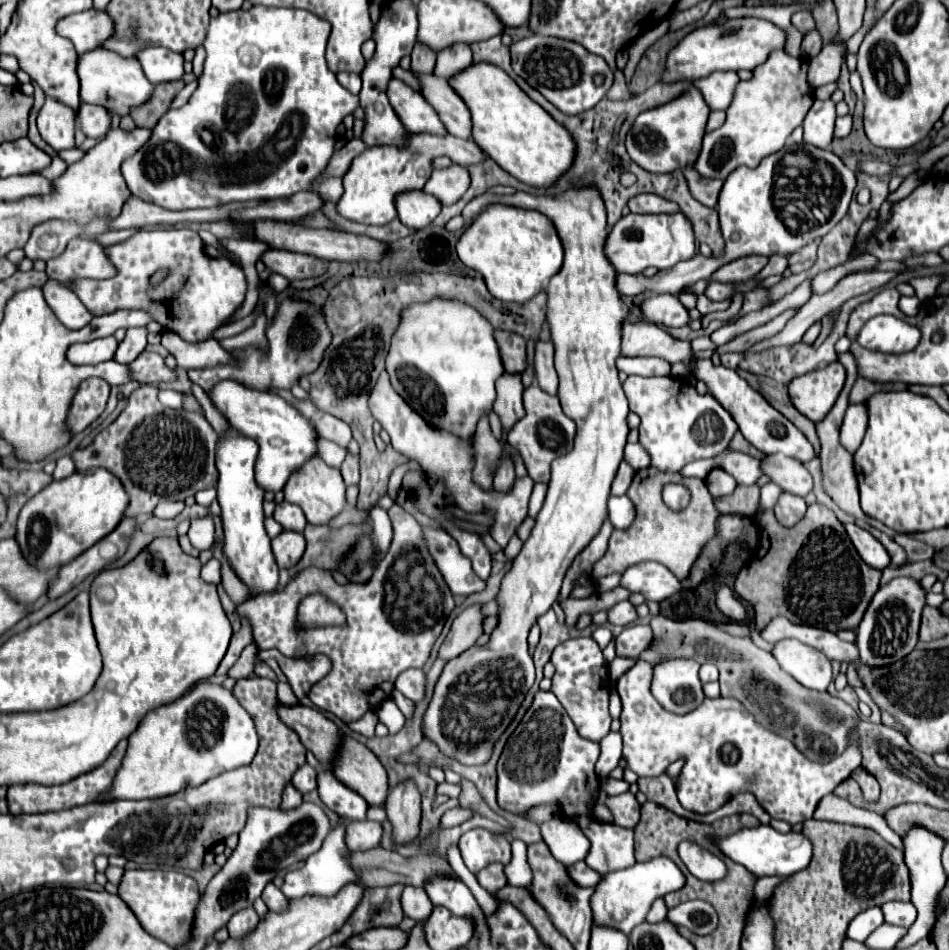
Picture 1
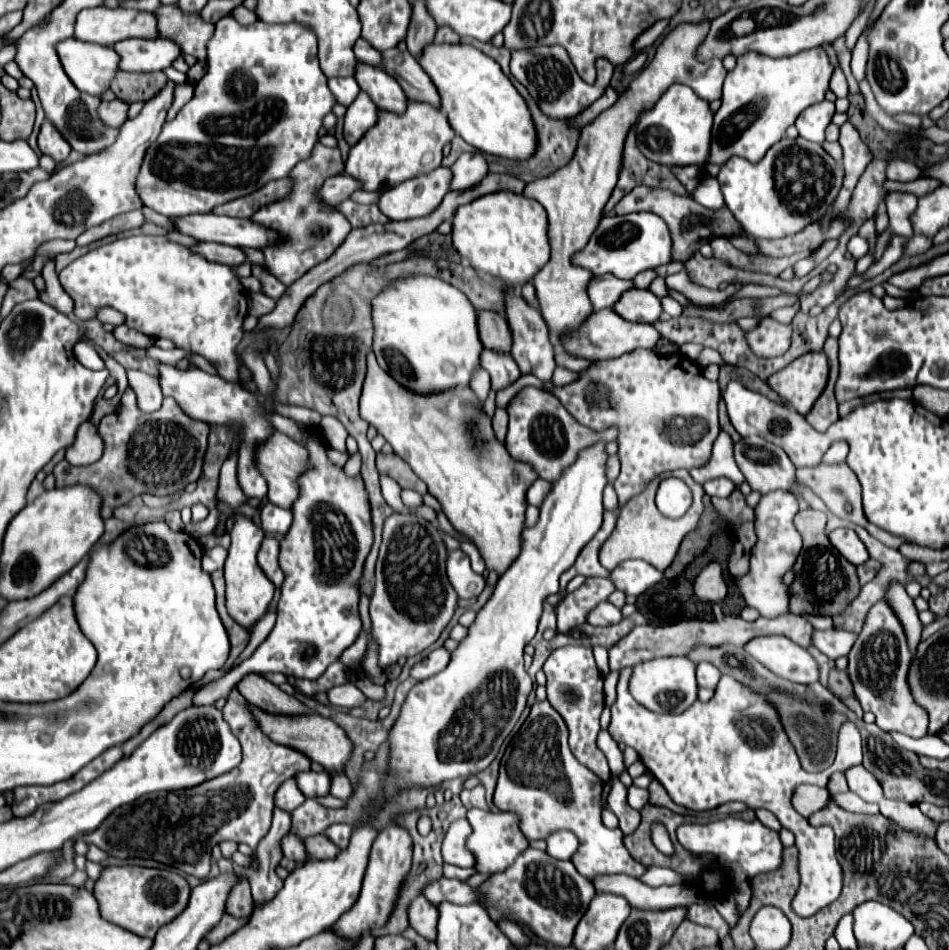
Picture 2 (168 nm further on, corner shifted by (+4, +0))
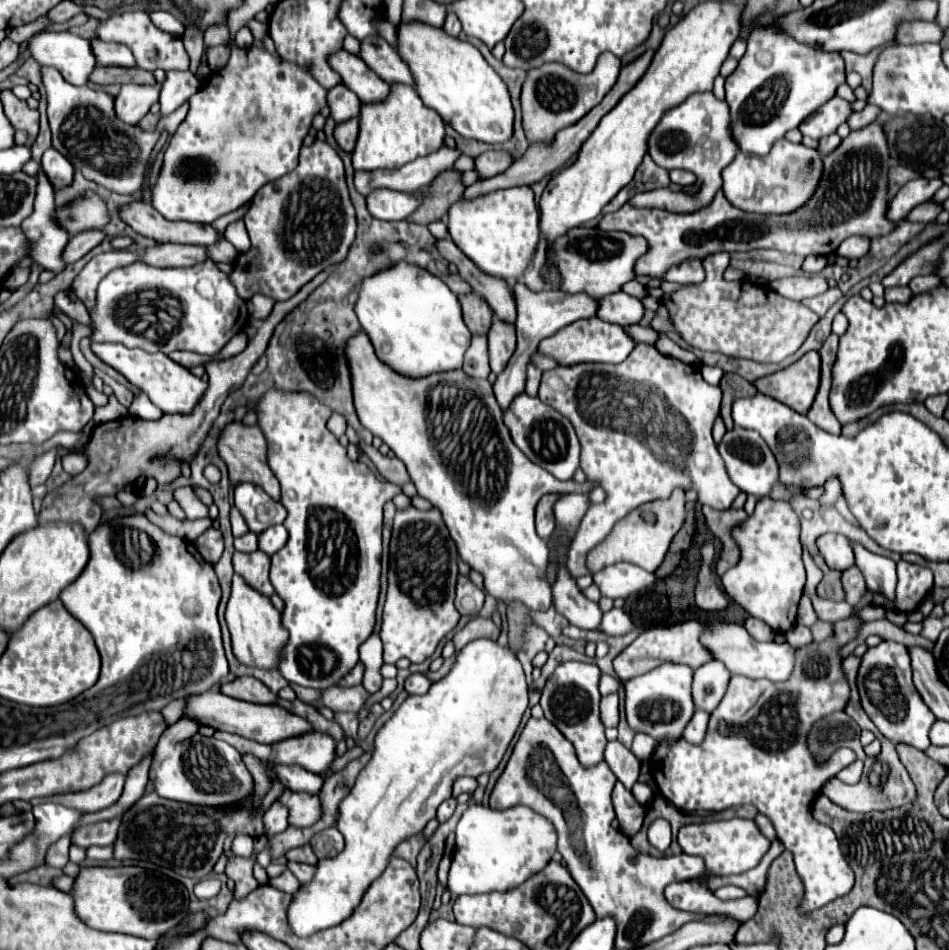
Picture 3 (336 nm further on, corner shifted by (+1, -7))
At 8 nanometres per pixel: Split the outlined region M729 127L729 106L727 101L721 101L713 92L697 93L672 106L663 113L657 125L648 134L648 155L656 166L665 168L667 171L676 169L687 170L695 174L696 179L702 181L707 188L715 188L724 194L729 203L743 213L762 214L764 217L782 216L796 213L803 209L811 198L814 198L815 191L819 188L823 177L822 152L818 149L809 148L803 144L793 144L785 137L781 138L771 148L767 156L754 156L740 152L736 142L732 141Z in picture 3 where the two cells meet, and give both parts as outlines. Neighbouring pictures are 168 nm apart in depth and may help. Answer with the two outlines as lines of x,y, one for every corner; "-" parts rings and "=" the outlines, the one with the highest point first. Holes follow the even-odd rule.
713,92
697,93
672,106
663,113
657,125
648,134
648,155
656,166
667,171
687,170
695,174
707,188
720,190
722,187
721,171
734,160
739,147
732,141
729,127
729,106
=
785,137
774,144
767,156
739,151
734,160
721,171
720,191
733,207
743,213
762,214
764,217
796,213
814,198
822,182
823,158
824,155
818,149
793,144

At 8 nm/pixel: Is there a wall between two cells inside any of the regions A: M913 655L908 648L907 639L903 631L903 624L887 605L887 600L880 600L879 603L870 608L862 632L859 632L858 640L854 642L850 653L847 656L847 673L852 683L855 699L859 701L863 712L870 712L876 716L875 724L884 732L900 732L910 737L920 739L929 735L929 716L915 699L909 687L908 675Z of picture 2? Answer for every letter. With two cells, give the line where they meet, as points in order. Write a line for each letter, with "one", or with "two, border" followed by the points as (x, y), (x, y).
A: one

